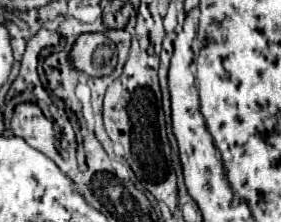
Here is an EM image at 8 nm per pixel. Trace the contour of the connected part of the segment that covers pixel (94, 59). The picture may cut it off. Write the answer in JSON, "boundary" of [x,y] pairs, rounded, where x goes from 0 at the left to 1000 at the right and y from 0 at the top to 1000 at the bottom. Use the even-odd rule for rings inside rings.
{"boundary":[[[302,149],[267,185],[253,266],[310,347],[367,347],[416,293],[416,212],[374,149]]]}

